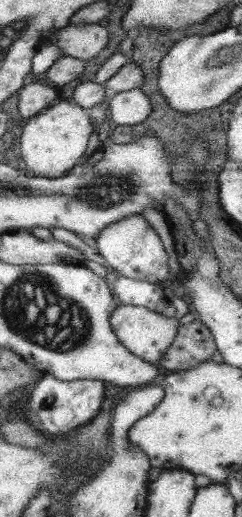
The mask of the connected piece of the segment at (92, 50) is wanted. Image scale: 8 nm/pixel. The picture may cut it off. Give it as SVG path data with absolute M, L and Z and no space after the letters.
M68 24L58 30L56 44L63 55L88 61L94 59L109 42L107 27L95 24Z

